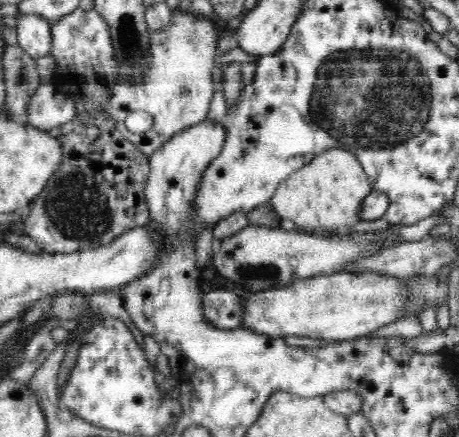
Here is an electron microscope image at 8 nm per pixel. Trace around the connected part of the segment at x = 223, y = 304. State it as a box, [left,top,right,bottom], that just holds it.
[203,288,240,328]

